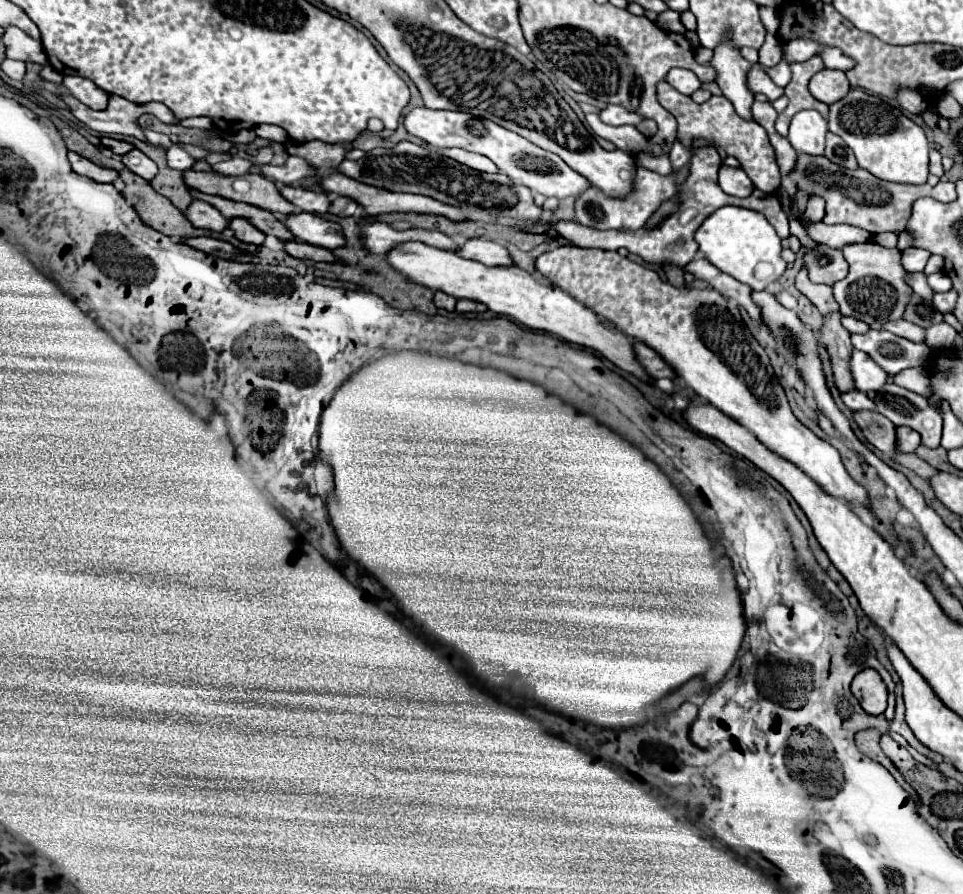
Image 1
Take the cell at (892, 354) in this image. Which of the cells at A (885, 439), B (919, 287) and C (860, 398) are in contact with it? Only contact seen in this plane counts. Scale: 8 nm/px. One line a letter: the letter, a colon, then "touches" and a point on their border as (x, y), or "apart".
A: apart
B: apart
C: apart

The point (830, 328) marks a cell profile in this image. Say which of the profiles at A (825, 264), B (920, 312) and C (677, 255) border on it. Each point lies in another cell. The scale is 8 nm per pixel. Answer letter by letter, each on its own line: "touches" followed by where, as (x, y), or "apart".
A: apart
B: apart
C: apart

